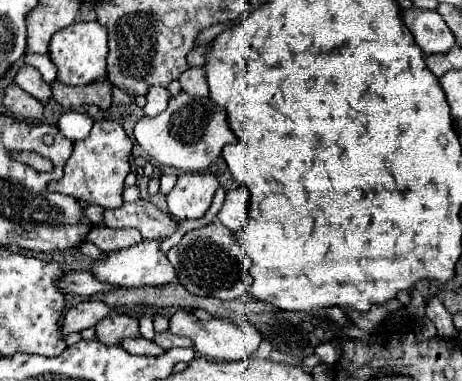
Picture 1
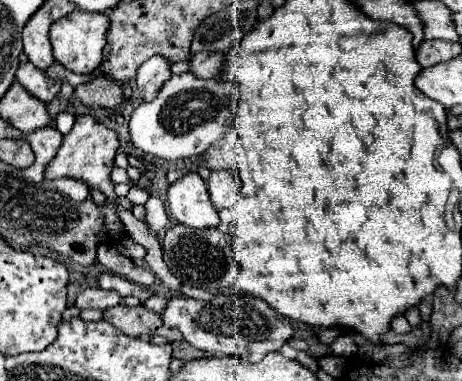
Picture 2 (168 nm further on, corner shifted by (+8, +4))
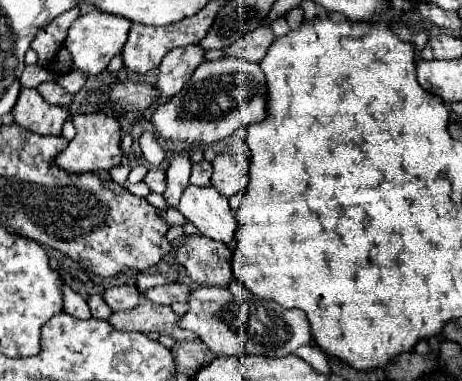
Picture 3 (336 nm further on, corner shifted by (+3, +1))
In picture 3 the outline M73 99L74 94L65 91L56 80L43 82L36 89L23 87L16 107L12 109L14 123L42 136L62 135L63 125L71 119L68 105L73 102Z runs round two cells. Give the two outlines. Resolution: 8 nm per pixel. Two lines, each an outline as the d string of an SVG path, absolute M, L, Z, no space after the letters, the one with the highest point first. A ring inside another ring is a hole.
M56 80L39 84L37 91L39 91L45 101L48 101L52 105L68 106L74 99L74 94L65 91L65 88L61 87L61 84L56 82Z
M23 87L16 102L16 107L12 109L14 123L16 125L29 129L42 136L62 135L62 129L65 122L71 119L68 106L52 105L43 99L39 91Z

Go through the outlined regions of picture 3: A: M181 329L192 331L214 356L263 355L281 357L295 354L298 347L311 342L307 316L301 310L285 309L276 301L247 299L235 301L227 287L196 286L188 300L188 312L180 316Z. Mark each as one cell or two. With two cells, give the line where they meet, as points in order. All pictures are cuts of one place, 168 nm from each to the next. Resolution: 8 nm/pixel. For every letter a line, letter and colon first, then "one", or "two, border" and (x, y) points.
A: one

